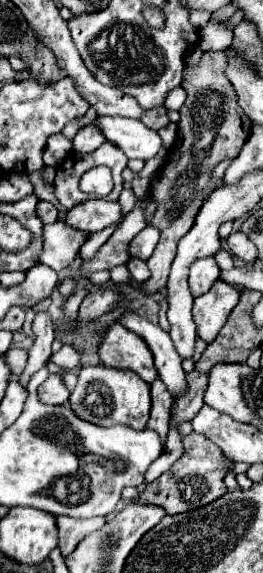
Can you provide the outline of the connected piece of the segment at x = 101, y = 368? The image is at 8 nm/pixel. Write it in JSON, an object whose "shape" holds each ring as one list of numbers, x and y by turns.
{"shape":[[89,365,79,371,77,387,69,397,71,411,93,425,99,427,113,427,113,425,127,425,135,431,145,429,151,411,151,385,145,383,133,371,121,371,107,365]]}

